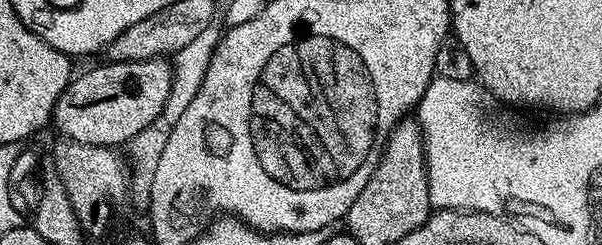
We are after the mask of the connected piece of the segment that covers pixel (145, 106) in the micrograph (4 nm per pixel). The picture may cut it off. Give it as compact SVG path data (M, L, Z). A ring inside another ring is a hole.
M165 58L103 63L103 67L94 67L71 78L56 101L52 123L58 126L59 136L84 145L117 148L118 143L126 145L152 121L162 117L174 72Z

